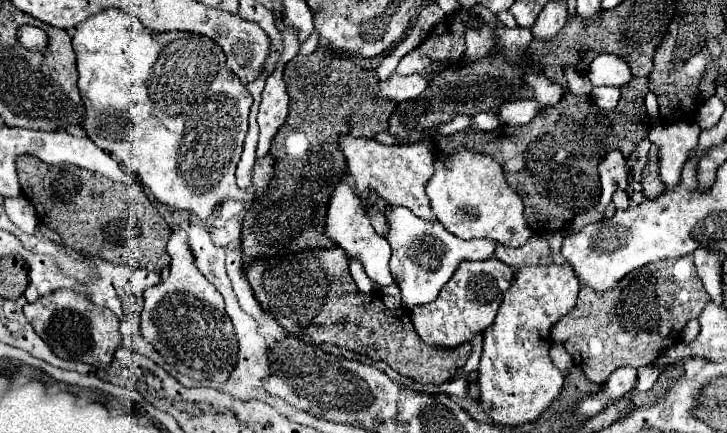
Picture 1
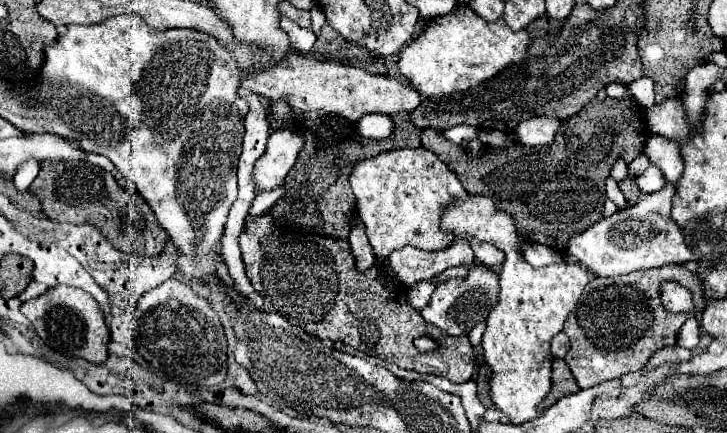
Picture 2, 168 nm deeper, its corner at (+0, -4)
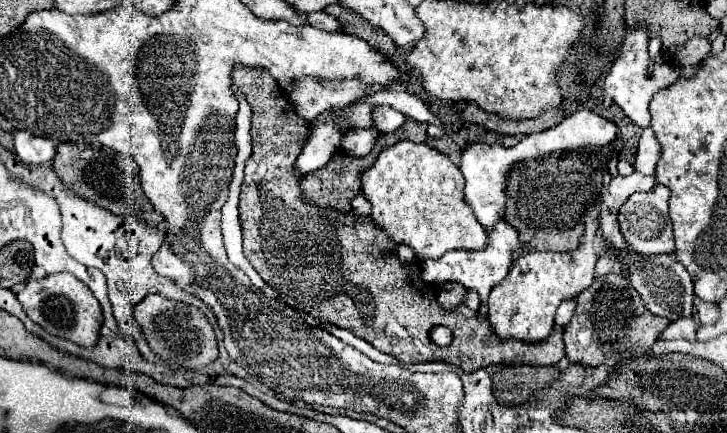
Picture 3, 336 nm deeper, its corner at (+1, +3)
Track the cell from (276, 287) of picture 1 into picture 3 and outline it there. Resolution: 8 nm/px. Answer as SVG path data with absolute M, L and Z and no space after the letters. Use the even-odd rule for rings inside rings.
M235 66L231 82L245 94L253 110L253 154L245 164L239 200L245 256L261 278L279 292L281 302L313 314L319 322L347 328L377 350L407 364L443 360L473 372L491 364L557 364L565 356L561 326L555 324L551 336L537 344L499 340L491 322L465 304L453 310L437 304L439 288L423 282L419 262L405 264L397 256L383 260L381 252L395 250L399 244L383 228L375 228L369 216L359 218L355 212L343 214L305 202L301 176L295 176L295 160L309 136L309 124L291 108L267 70ZM435 326L447 326L453 332L449 346L437 346L429 338Z

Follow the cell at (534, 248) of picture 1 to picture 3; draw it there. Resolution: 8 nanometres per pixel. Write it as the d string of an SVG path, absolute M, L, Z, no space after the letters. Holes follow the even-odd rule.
M397 142L383 150L375 164L363 172L363 194L373 204L371 218L395 242L403 242L423 260L441 258L447 250L481 250L487 232L463 198L465 178L449 156L429 144Z

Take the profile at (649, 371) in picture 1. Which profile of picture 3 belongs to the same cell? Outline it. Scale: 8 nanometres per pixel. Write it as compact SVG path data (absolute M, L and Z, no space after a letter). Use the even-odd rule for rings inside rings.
M681 318L671 322L665 330L663 330L663 338L665 340L673 340L673 338L687 338L687 340L695 340L695 332L697 332L699 324L695 318Z

